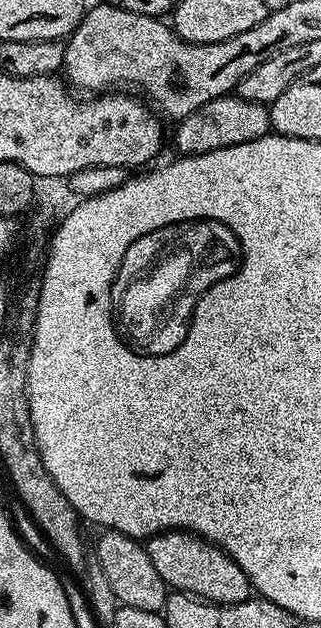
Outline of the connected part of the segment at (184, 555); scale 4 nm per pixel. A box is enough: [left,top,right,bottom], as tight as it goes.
[145,530,251,604]

